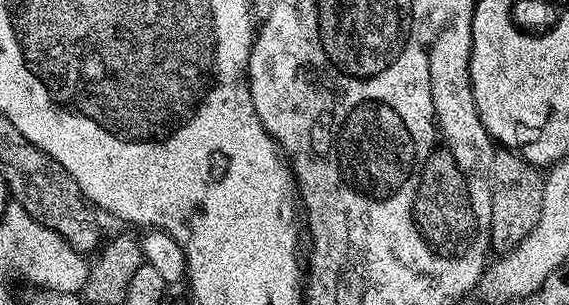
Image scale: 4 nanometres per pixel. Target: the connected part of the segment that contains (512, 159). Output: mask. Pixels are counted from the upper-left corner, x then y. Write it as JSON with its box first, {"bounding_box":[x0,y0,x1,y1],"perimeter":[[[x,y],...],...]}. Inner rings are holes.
{"bounding_box":[490,148,544,255],"perimeter":[[[505,148],[495,149],[490,169],[492,192],[492,224],[490,225],[490,249],[495,255],[509,254],[536,228],[540,220],[540,208],[544,208],[544,174],[539,167],[522,159],[521,153]]]}

